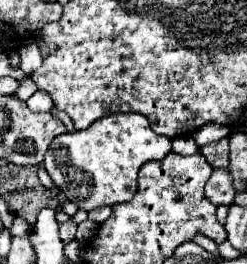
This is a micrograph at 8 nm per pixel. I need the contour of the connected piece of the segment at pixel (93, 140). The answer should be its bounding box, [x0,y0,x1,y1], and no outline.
[43,112,171,210]

